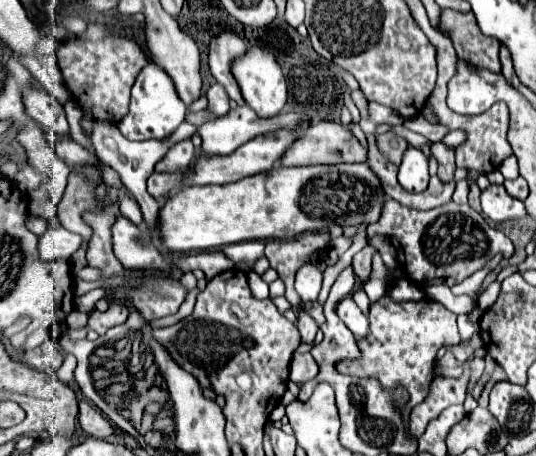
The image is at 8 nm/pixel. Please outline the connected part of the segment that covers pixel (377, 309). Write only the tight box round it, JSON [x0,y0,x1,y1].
[337,294,461,438]

